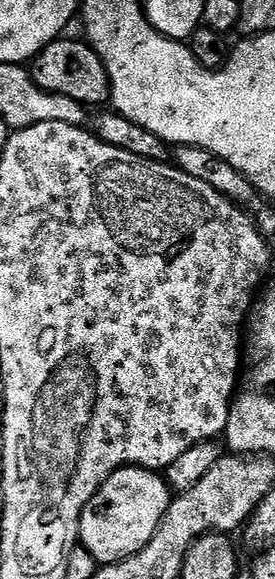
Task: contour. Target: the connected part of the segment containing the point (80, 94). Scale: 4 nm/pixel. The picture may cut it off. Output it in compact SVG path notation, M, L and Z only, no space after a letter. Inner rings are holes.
M60 36L47 45L41 53L36 54L29 63L31 79L45 92L53 92L59 96L69 96L69 100L77 100L82 106L94 108L104 102L111 101L111 81L109 72L97 56L97 52L85 40L79 42L75 38Z

